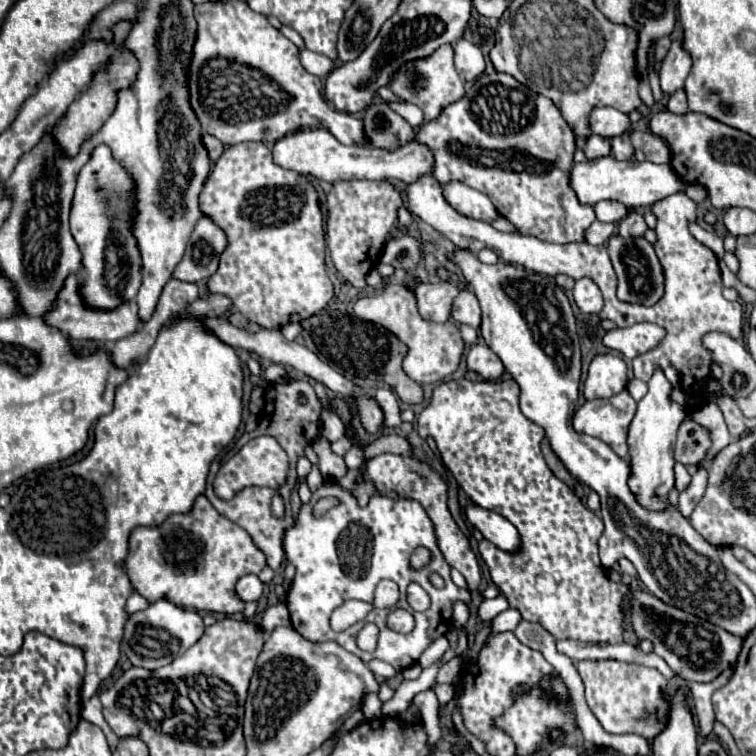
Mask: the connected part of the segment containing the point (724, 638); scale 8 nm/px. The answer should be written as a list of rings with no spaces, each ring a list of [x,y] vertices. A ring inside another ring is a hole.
[[[635,590],[629,598],[629,622],[639,638],[647,638],[655,644],[655,654],[659,654],[669,668],[685,680],[691,682],[711,682],[727,666],[735,664],[743,638],[735,636],[707,620],[701,620],[689,612],[663,604],[653,594]]]

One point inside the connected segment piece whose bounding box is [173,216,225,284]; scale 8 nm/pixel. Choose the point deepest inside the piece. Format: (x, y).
(200, 260)

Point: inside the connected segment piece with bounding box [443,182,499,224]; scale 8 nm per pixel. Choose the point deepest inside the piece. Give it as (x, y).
(469, 202)

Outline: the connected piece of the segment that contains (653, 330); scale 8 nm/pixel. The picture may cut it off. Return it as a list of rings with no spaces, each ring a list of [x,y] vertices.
[[[639,322],[627,328],[615,328],[609,330],[603,336],[603,344],[609,350],[621,352],[625,358],[635,358],[659,344],[659,340],[665,336],[665,330],[657,324]]]

